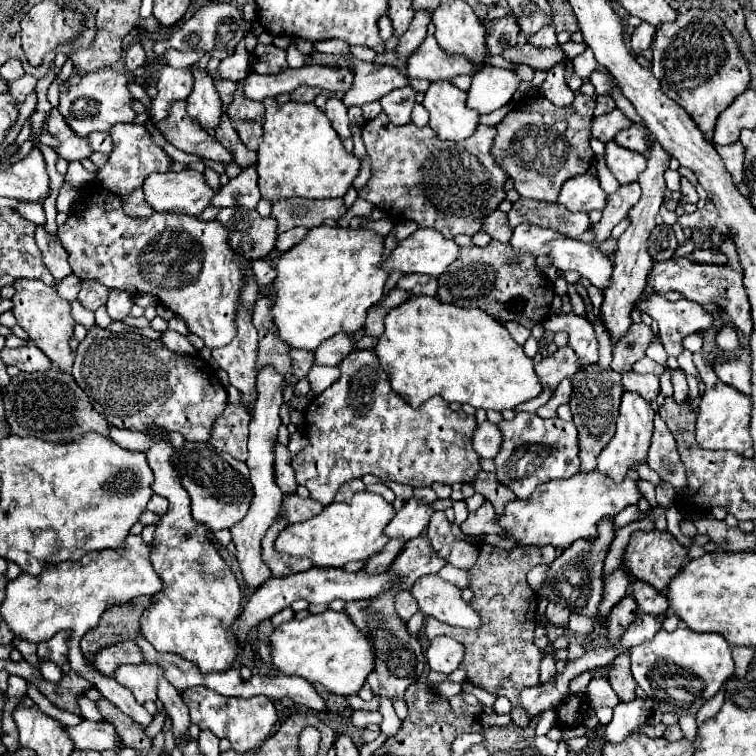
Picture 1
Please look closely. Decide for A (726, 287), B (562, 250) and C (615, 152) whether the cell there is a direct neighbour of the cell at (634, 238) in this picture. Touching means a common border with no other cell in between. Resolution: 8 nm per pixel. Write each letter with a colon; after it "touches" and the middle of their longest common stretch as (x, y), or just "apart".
A: touches (649, 270)
B: touches (611, 274)
C: touches (645, 167)

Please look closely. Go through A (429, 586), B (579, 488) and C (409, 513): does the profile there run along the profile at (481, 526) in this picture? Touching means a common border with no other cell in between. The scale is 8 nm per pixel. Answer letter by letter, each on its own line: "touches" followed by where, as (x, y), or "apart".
A: apart
B: touches (498, 525)
C: apart

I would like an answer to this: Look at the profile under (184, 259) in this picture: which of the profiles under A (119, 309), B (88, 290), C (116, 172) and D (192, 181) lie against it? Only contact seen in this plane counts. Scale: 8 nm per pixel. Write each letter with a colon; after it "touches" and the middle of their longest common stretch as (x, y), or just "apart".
A: touches (123, 290)
B: touches (97, 281)
C: touches (107, 190)
D: touches (176, 213)

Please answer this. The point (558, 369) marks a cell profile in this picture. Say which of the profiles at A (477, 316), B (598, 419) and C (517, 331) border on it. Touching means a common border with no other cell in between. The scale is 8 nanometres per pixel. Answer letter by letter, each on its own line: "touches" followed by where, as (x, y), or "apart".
A: touches (538, 377)
B: touches (575, 372)
C: apart

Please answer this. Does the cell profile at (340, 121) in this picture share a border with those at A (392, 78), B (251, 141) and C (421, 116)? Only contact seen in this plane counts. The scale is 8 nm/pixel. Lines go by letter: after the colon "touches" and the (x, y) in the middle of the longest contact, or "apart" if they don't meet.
A: touches (342, 103)
B: apart
C: apart

